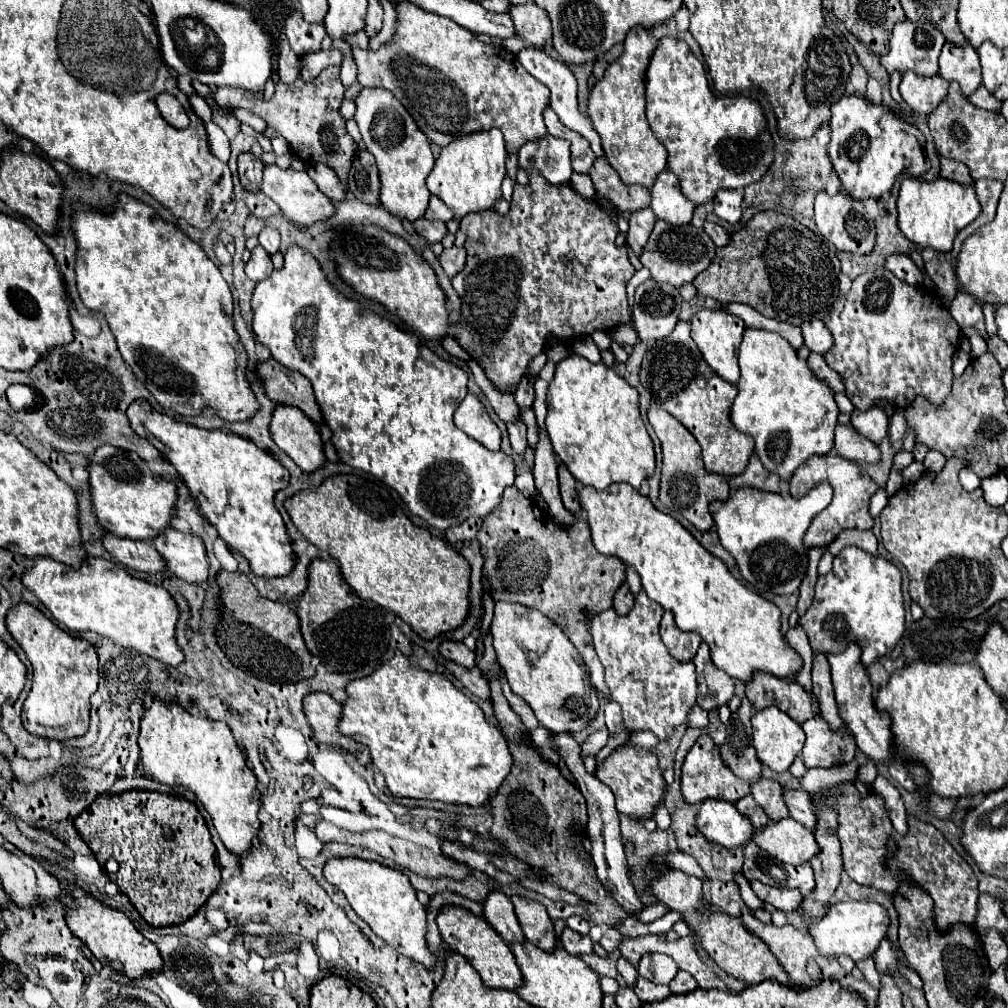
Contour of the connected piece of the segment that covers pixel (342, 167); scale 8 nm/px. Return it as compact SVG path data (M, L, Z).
M326 67L320 71L320 75L304 83L302 77L292 85L286 85L282 81L276 83L276 91L272 99L264 99L262 93L250 93L240 87L228 87L222 85L216 89L214 99L220 107L226 109L248 109L268 121L272 129L276 129L288 143L296 157L300 157L304 163L324 163L336 171L342 183L346 183L346 173L350 169L350 161L354 155L354 141L344 129L344 117L340 115L340 103L344 99L344 85L340 81L340 67Z

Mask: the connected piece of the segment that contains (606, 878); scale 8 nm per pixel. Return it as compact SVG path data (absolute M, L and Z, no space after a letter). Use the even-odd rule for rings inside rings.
M552 735L550 741L558 747L558 755L560 759L566 763L566 767L570 769L572 777L576 779L582 795L588 801L588 825L586 825L586 833L588 833L588 841L590 841L590 853L592 853L592 861L596 865L596 873L600 883L614 895L614 899L622 905L622 908L630 916L630 911L636 907L636 915L642 909L642 905L638 903L632 879L628 875L628 865L626 865L626 855L624 855L624 845L622 845L622 837L620 837L620 825L618 825L618 811L614 807L614 795L612 791L598 781L594 775L590 775L584 769L582 757L580 757L580 745L574 741L572 735Z

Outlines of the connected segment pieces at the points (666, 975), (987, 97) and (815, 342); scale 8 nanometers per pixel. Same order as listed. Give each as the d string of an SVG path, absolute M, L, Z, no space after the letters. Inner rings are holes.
M644 955L644 959L640 961L640 967L638 967L638 973L652 981L652 983L660 983L660 985L668 985L676 973L678 973L678 967L676 963L672 963L672 959L668 959L666 955Z
M982 85L976 89L974 95L968 97L972 103L976 103L976 107L988 111L999 111L1002 103L997 100L989 91L986 91Z
M820 319L802 323L802 333L804 333L806 347L810 347L814 353L826 353L834 343L832 333L826 329L824 321L820 321Z

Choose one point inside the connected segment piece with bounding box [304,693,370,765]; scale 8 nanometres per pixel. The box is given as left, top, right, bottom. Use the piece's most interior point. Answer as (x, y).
(323, 712)

